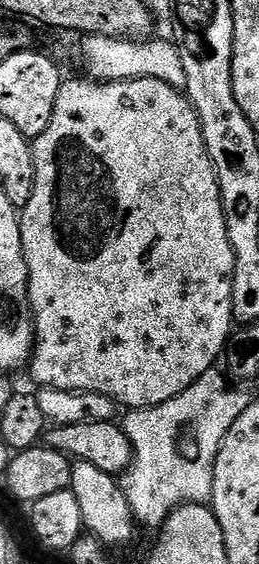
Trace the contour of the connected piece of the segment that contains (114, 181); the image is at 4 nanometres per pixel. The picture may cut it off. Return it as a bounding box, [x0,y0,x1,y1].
[19,79,234,411]

